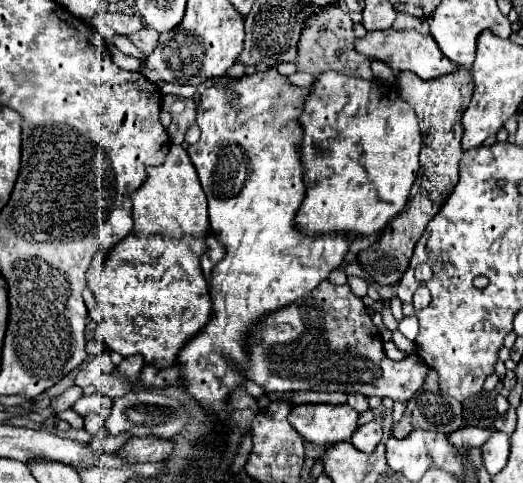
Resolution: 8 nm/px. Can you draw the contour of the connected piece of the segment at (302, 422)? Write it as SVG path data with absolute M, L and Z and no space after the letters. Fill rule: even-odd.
M297 404L287 420L303 440L317 446L333 446L351 440L357 430L357 416L349 404Z

